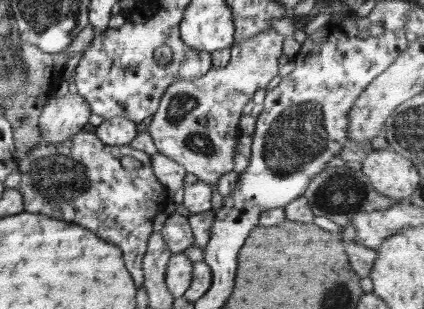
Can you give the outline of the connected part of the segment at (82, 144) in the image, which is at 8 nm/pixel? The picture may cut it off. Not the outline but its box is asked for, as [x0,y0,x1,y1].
[17,130,170,288]

